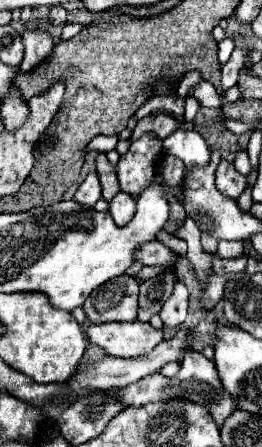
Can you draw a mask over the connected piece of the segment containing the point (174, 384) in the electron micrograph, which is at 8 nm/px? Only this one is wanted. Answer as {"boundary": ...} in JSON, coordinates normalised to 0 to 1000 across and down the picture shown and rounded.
{"boundary":[[[725,783],[710,792],[710,801],[687,819],[687,832],[664,846],[634,846],[611,832],[595,832],[588,841],[557,841],[542,850],[527,850],[527,859],[450,868],[435,890],[473,913],[504,913],[504,908],[527,913],[542,904],[618,899],[618,895],[740,895],[740,904],[771,904],[794,913],[794,922],[802,922],[802,931],[817,931],[832,957],[847,953],[847,944],[863,944],[870,931],[893,926],[893,917],[908,917],[908,904],[893,904],[893,886],[878,886],[878,877],[863,877],[847,868],[847,855],[832,850],[832,823],[817,823],[817,810],[748,783]]]}

